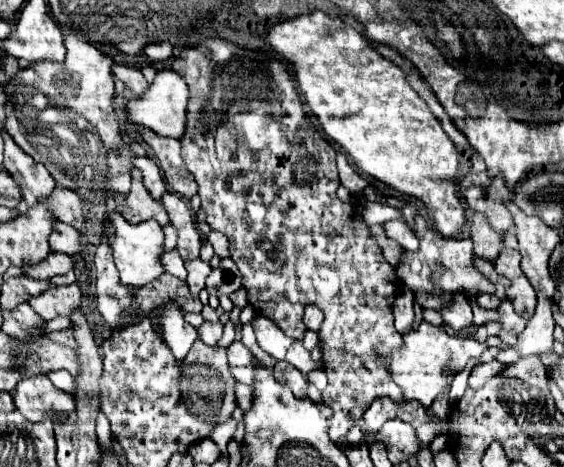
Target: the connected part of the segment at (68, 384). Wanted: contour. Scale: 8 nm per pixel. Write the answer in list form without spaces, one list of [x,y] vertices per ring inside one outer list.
[[[60,369],[51,371],[47,376],[58,389],[74,394],[76,390],[76,381],[67,370]]]

